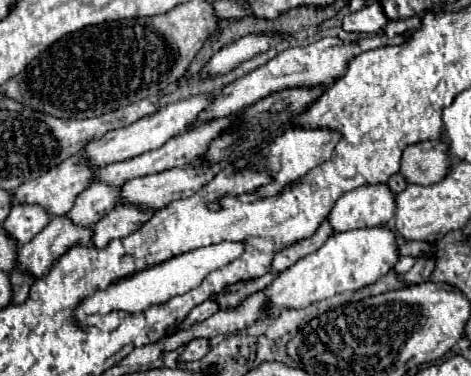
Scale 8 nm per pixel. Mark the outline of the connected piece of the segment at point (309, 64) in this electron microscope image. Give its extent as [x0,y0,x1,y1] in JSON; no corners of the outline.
[198,38,360,122]

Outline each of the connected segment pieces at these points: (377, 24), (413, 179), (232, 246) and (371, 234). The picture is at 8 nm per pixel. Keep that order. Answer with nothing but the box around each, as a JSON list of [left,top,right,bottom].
[[342,2,388,34],[400,140,452,184],[76,242,244,330],[264,226,398,318]]

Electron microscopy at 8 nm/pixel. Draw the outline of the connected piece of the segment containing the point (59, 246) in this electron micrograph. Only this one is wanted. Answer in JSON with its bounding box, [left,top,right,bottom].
[20,216,92,278]

